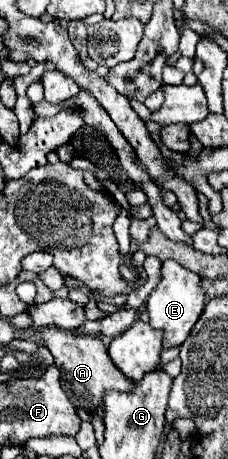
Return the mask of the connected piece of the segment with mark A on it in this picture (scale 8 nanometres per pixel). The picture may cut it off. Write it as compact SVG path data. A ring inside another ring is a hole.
M56 326L44 328L40 330L46 348L52 352L54 362L60 370L60 382L62 388L66 392L66 396L72 400L72 404L78 410L86 410L90 414L96 414L100 418L104 418L104 396L108 390L120 390L120 392L128 392L128 388L134 386L134 380L128 380L128 376L124 376L110 360L106 344L96 338L96 336L88 336L88 334L78 334L78 332L68 332L68 330L60 330Z

